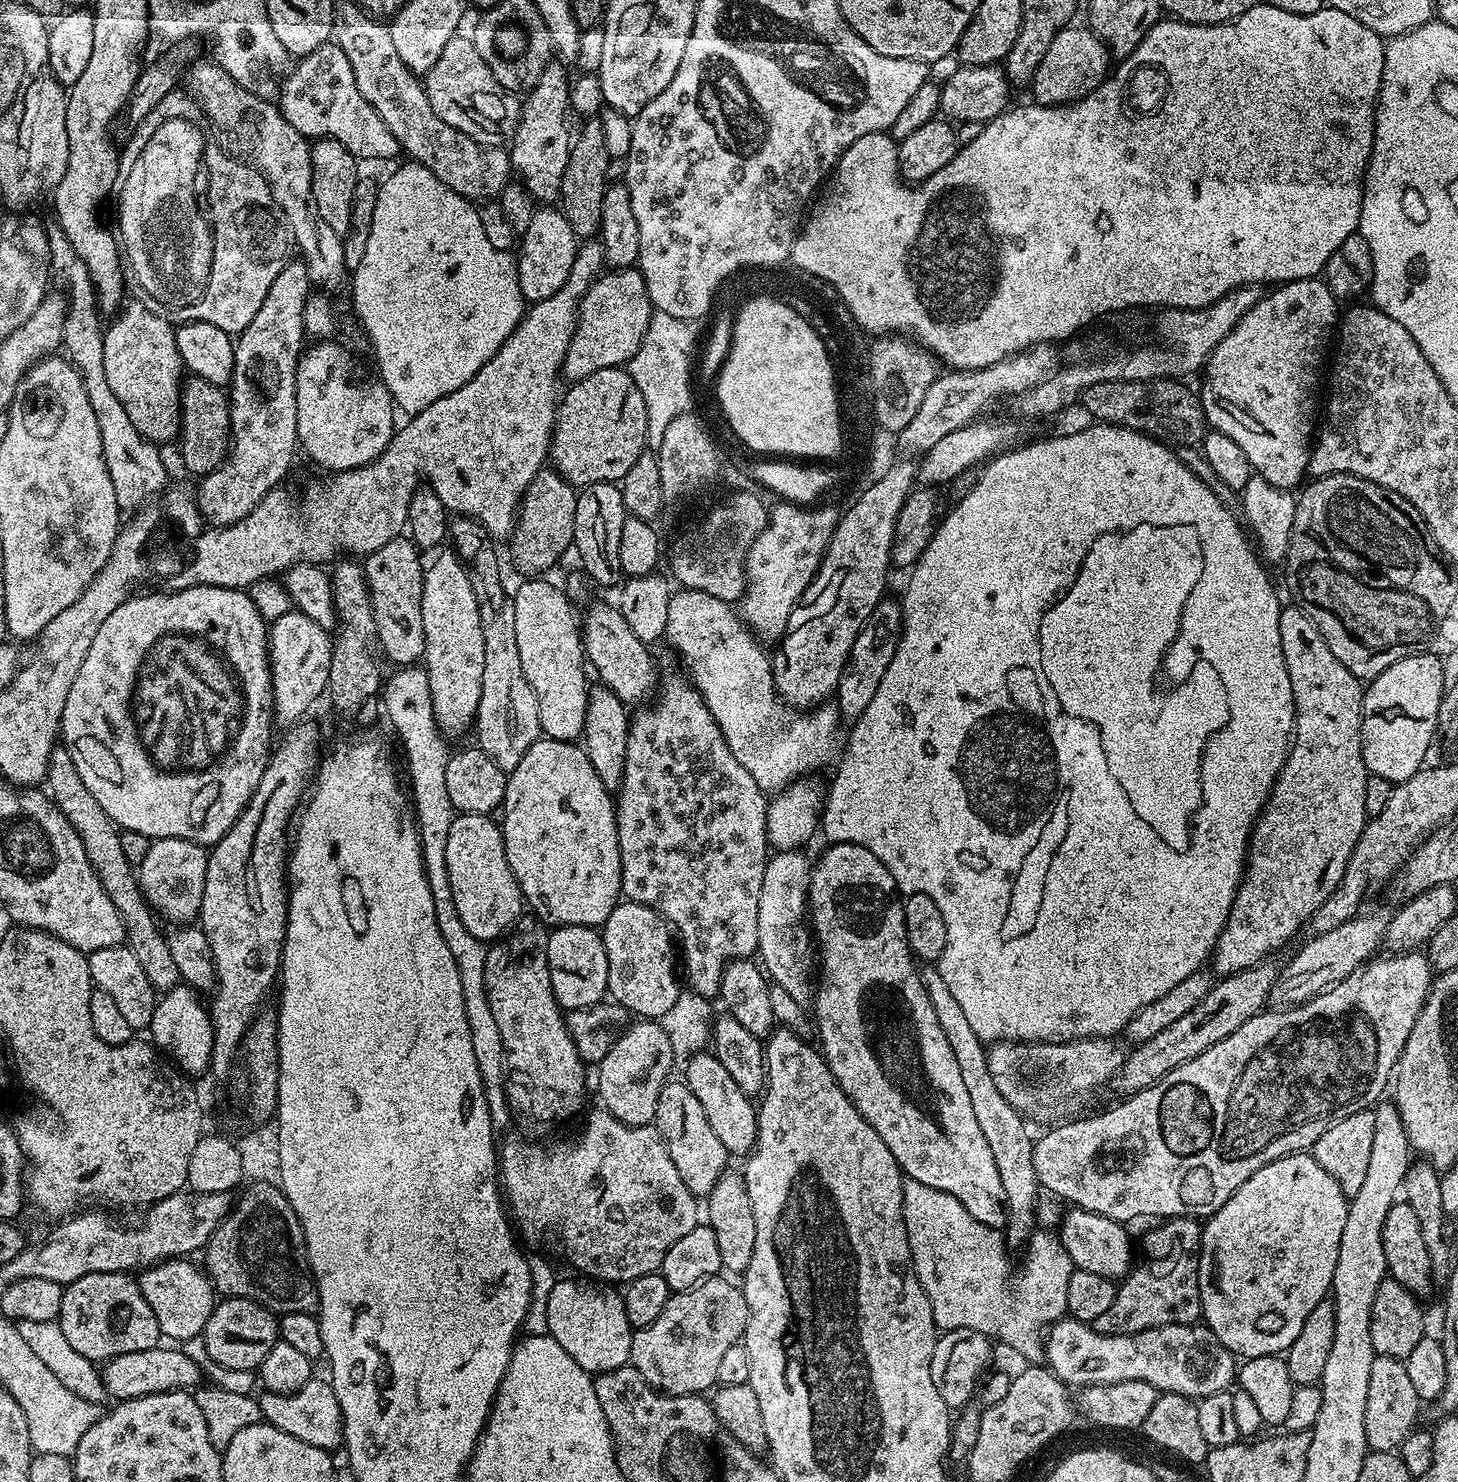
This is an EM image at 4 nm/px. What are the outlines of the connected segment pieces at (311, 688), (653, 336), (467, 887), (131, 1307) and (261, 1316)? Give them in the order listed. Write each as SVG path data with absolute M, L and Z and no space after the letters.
M290 611L269 625L269 668L272 676L273 719L277 727L289 727L302 720L306 710L327 691L331 633L312 618L298 611Z
M653 311L650 326L646 326L646 338L642 338L642 346L627 362L630 378L634 378L634 386L642 390L642 398L648 407L648 435L659 438L666 431L666 426L679 415L689 411L692 404L692 376L694 380L694 356L697 325L691 320L674 318L674 314Z
M459 813L450 826L450 838L446 838L446 874L450 878L450 894L454 894L454 906L458 906L458 918L462 918L466 930L470 930L474 938L485 942L500 940L521 919L526 908L524 895L510 870L510 862L506 862L501 825L492 819L491 815Z
M122 1272L86 1274L67 1285L58 1323L70 1346L93 1362L103 1362L118 1354L134 1354L134 1350L150 1350L162 1340L154 1310L142 1298L139 1283Z
M229 1296L221 1299L212 1309L202 1333L205 1354L218 1367L229 1368L232 1372L259 1369L266 1354L270 1354L270 1346L274 1346L279 1339L280 1321L277 1313L244 1296Z

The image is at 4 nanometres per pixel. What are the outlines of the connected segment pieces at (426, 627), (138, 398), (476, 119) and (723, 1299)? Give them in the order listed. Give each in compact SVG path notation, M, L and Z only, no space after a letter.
M440 550L435 553L436 556L432 560L432 565L429 563L424 569L424 581L422 582L422 630L426 634L426 646L422 657L422 667L428 674L430 682L430 698L434 706L434 714L436 715L436 725L440 727L440 731L445 737L453 738L452 736L460 736L464 731L473 727L476 719L476 711L478 710L478 702L482 698L482 666L486 662L486 653L484 644L482 643L482 621L478 618L478 598L474 598L474 586L470 586L470 578L466 574L464 564L456 557L455 551Z
M139 302L125 303L120 311L115 313L116 320L111 325L110 323L104 330L104 341L102 342L102 366L106 369L106 382L110 385L110 390L114 390L114 395L118 397L118 402L122 402L122 406L126 409L126 414L130 417L130 422L134 422L138 432L142 434L147 440L152 441L157 446L164 446L167 440L175 441L180 435L180 390L182 381L186 376L186 369L182 358L178 354L178 342L176 341L176 328L174 324L166 317L160 317L154 313L153 310L148 310L146 306Z
M471 35L452 36L450 42L446 42L446 50L438 54L438 62L434 62L434 66L423 77L422 83L430 98L430 106L434 106L434 114L438 114L438 118L442 118L446 126L454 126L454 130L474 138L479 144L504 146L511 141L520 121L521 101L513 93L507 92L498 82L498 78L494 78L494 74L490 74L490 66L482 62L482 54L478 54Z
M723 1275L711 1276L708 1280L694 1285L685 1292L672 1292L662 1314L650 1322L650 1326L637 1328L632 1333L630 1346L630 1363L633 1368L646 1378L646 1382L657 1392L668 1396L698 1396L715 1389L718 1384L718 1365L730 1346L741 1343L748 1325L748 1303L744 1297L743 1287L731 1284Z

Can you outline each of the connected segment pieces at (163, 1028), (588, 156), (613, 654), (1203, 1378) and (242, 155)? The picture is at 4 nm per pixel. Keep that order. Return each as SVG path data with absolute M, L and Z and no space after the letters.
M185 984L176 985L157 1001L154 1017L148 1027L153 1045L163 1055L169 1056L182 1072L190 1076L206 1072L211 1065L213 1054L211 1015L199 999L201 1000L201 997L195 989Z
M589 117L584 126L573 137L570 158L566 162L566 171L560 179L558 207L570 223L577 239L593 239L600 231L602 198L608 185L606 178L612 157L606 150L606 138L599 117Z
M608 604L590 605L588 613L585 616L583 613L582 616L582 643L591 671L593 668L600 675L599 683L611 690L623 704L636 706L653 695L658 676L656 680L656 664L648 653L651 652L649 645L642 643L635 636L634 630L630 630L630 625L626 618L622 618L619 607L612 605L611 608Z
M1065 1318L1047 1329L1042 1347L1050 1371L1066 1386L1076 1384L1077 1389L1089 1384L1150 1382L1157 1393L1173 1392L1191 1396L1199 1402L1203 1396L1229 1391L1238 1376L1237 1357L1200 1322L1158 1326L1141 1332L1128 1332L1125 1336L1111 1336L1097 1332L1092 1324Z
M214 62L207 63L191 65L188 88L200 103L201 110L208 115L217 142L224 147L222 149L227 155L256 168L264 176L295 247L296 244L300 247L299 255L313 285L324 290L338 287L340 279L346 276L344 242L342 237L334 234L334 230L330 230L330 226L326 226L326 222L322 222L322 214L318 214L318 205L314 203L309 138L290 126L272 100L263 100L261 96L250 94L250 90L242 90L242 86L238 86L226 70Z

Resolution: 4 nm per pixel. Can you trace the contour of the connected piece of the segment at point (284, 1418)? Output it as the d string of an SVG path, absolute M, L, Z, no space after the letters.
M313 1378L289 1396L264 1392L259 1397L260 1410L263 1423L272 1424L278 1430L286 1430L293 1438L299 1438L301 1442L310 1442L310 1446L318 1446L329 1450L336 1450L344 1442L344 1423L342 1412L338 1406L338 1398L334 1398L334 1390L327 1379Z

